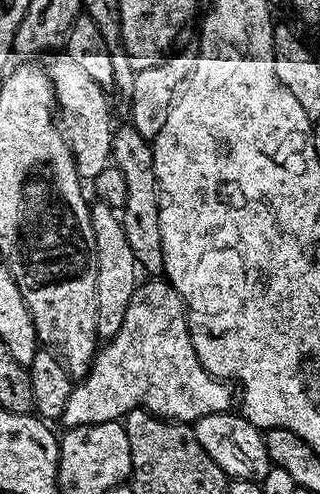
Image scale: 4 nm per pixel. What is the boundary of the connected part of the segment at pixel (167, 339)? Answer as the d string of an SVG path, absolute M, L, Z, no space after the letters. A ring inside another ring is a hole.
M167 280L145 281L138 285L137 291L131 296L131 304L127 304L123 328L119 328L119 332L115 332L115 336L98 349L91 368L74 385L71 397L67 399L67 408L63 408L63 416L59 419L62 427L115 422L124 419L128 410L139 409L149 411L154 418L192 424L203 416L224 414L232 407L229 406L232 402L234 405L234 391L232 394L228 390L230 387L222 379L207 373L199 356L195 356L185 302L179 292L175 292L175 288Z

